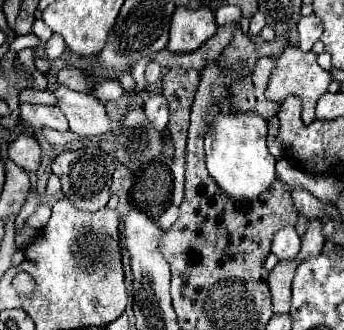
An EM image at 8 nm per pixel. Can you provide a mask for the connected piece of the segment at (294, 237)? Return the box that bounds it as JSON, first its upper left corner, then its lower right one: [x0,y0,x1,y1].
[272,227,300,261]

